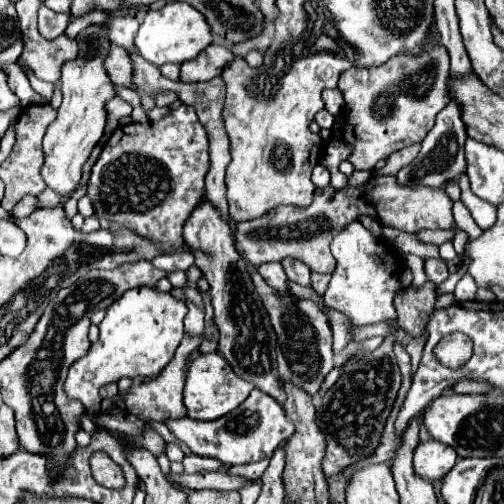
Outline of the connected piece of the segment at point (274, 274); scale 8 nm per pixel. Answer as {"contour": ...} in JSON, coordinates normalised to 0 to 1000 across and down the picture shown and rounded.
{"contour":[[[556,520],[516,524],[508,536],[516,540],[516,548],[520,548],[540,571],[556,575],[556,583],[571,583],[571,571],[567,571],[571,552],[563,548],[563,536],[560,536],[560,524],[556,524]]]}

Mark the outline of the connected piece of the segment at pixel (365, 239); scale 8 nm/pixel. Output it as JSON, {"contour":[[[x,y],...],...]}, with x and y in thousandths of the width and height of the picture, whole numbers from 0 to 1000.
{"contour":[[[698,440],[687,456],[671,464],[667,488],[671,528],[659,544],[655,567],[643,587],[651,611],[683,619],[702,647],[730,647],[746,639],[786,635],[782,587],[798,571],[790,556],[794,508],[778,504],[762,480],[750,480],[714,440]]]}

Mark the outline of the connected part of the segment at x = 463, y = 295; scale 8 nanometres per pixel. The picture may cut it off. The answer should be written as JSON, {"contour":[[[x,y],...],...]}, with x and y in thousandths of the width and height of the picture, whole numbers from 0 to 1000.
{"contour":[[[921,544],[909,563],[905,563],[905,575],[901,575],[901,587],[905,587],[905,599],[925,599],[925,595],[944,595],[944,560],[937,556],[937,548]]]}

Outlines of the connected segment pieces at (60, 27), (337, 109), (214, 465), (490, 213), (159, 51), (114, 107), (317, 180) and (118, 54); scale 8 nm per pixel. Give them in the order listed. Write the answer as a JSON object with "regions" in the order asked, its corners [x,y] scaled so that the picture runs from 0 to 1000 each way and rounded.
{"regions":[[[[83,12],[79,24],[75,24],[75,56],[79,56],[79,67],[91,71],[95,79],[107,79],[119,67],[127,67],[131,52],[139,48],[139,40],[143,40],[139,28],[115,28],[115,24],[103,24],[99,16]]],[[[671,175],[643,179],[639,194],[645,204],[645,216],[661,230],[673,226],[683,214],[683,194]]],[[[373,901],[373,905],[361,913],[361,921],[365,921],[365,937],[373,937],[373,940],[401,937],[401,933],[417,933],[417,937],[425,937],[425,933],[440,929],[437,913],[397,909],[397,905],[389,905],[389,901]]],[[[925,343],[917,345],[909,357],[913,373],[917,373],[917,401],[925,405],[925,413],[933,417],[940,440],[956,452],[968,456],[980,440],[984,440],[984,413],[976,405],[964,405],[960,397],[952,397],[948,389],[940,389],[933,381],[933,363]]],[[[337,4],[317,20],[298,20],[270,63],[270,95],[278,111],[313,135],[325,127],[361,127],[369,119],[385,119],[413,87],[421,87],[413,44],[369,4]]],[[[226,190],[210,206],[210,214],[214,214],[214,254],[210,254],[210,266],[218,266],[238,246],[242,234],[250,234],[250,230],[262,226],[262,210],[254,202],[246,202],[238,190]]],[[[627,329],[627,333],[619,337],[619,361],[623,361],[623,369],[631,369],[631,373],[655,365],[655,341],[651,341],[643,329]]],[[[218,87],[218,103],[214,103],[214,119],[206,127],[218,159],[226,167],[238,171],[258,171],[262,163],[262,123],[254,103],[246,103],[246,95],[238,95],[234,87]]]]}

